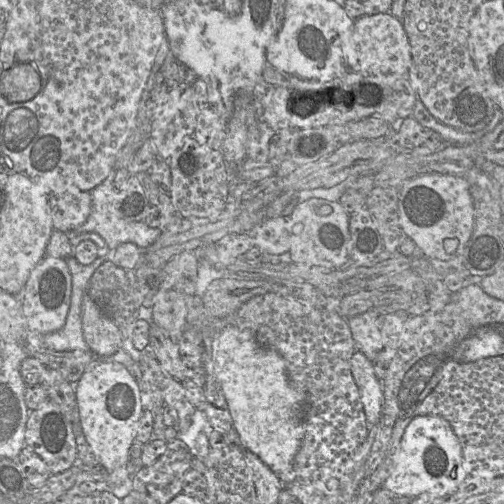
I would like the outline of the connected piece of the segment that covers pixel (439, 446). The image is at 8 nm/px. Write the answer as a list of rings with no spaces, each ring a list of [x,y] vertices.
[[[423,415],[413,418],[405,428],[392,471],[382,487],[407,498],[448,497],[458,490],[467,475],[462,447],[450,423],[438,415]]]

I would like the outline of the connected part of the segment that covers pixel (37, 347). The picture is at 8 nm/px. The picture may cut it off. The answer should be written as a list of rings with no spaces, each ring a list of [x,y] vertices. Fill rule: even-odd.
[[[30,331],[27,335],[27,354],[39,360],[45,367],[61,373],[66,381],[76,384],[87,365],[99,356],[92,351],[55,351],[43,344],[43,335]]]

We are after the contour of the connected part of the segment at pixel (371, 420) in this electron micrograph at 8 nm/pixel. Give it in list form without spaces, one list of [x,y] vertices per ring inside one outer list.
[[[359,350],[352,355],[351,373],[360,392],[368,427],[373,426],[381,421],[382,381],[376,377],[373,363]]]

